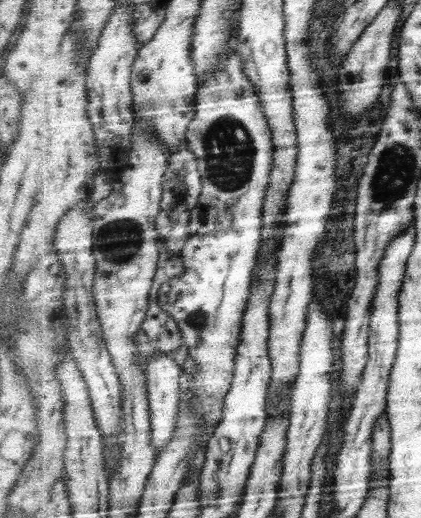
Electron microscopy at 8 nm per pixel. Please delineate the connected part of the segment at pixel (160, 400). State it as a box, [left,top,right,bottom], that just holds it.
[147,354,183,457]

